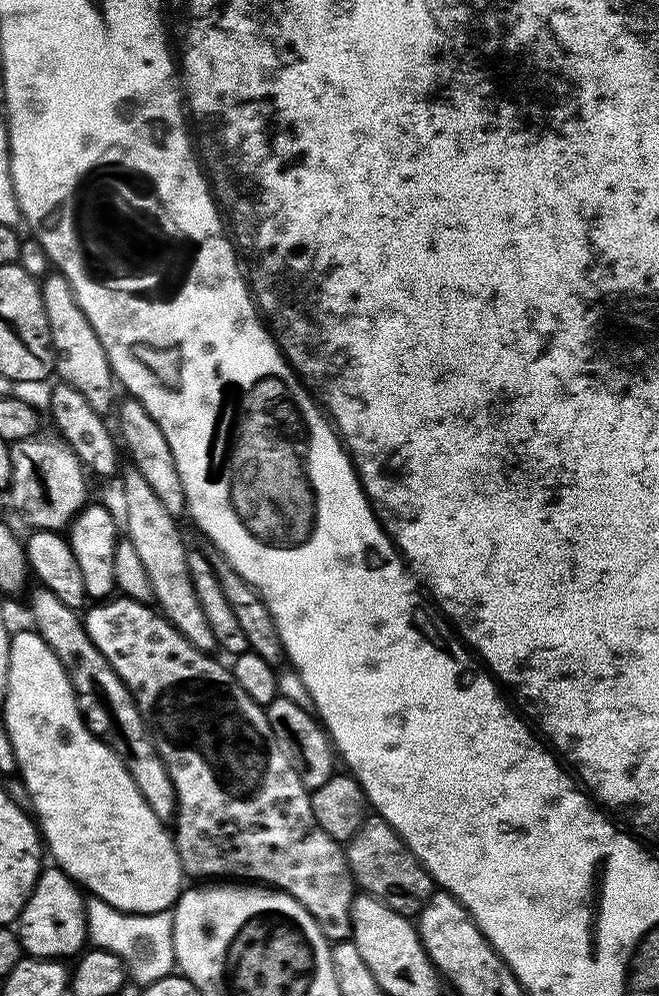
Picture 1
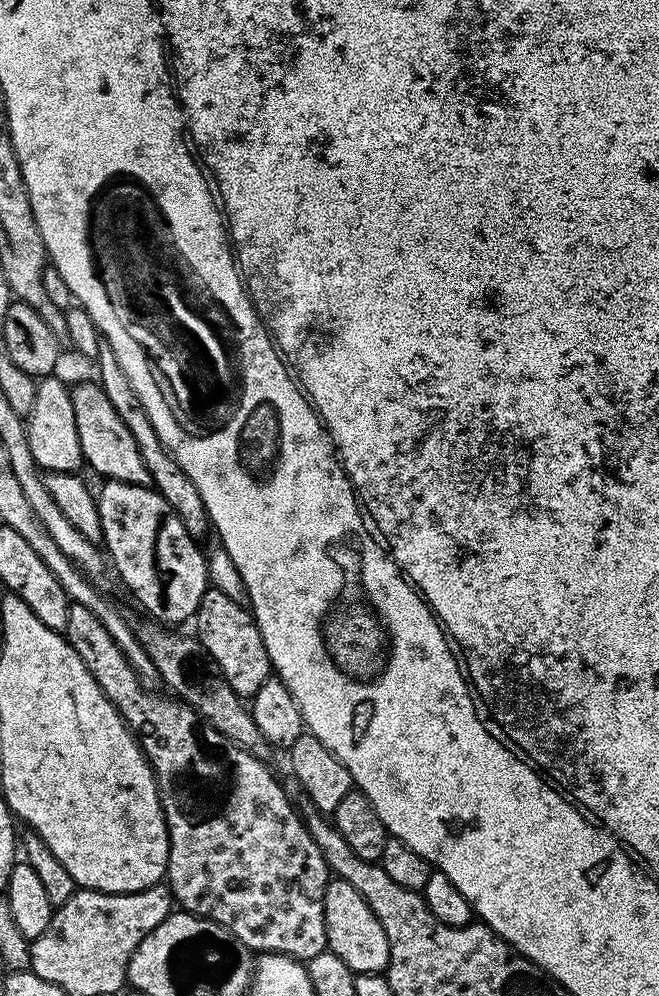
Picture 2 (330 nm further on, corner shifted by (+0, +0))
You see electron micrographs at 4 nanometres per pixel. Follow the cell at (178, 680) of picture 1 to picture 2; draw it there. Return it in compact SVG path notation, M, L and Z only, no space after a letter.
M72 604L66 639L131 728L156 775L160 805L168 827L166 884L173 901L192 916L221 924L253 953L277 952L301 962L322 954L328 946L324 895L330 869L322 850L308 833L307 823L292 809L287 794L260 761L261 757L209 728L198 719L193 708L179 699L167 700L164 694L144 689L114 638L110 638L106 627L85 606Z

